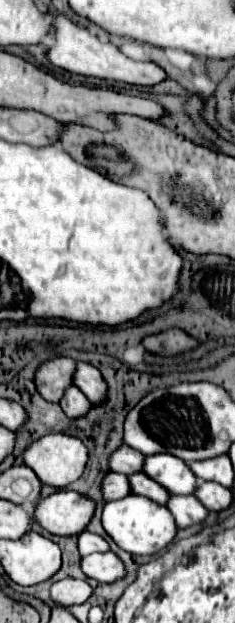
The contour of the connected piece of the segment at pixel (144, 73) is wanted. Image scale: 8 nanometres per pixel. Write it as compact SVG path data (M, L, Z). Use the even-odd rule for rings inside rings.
M57 16L53 28L55 28L57 42L55 42L55 46L49 48L49 54L47 54L49 62L53 66L65 68L65 70L69 70L73 74L81 74L81 76L107 78L107 80L127 82L127 84L135 84L135 86L155 86L155 84L167 80L165 70L159 68L157 64L153 64L153 62L135 62L135 60L127 58L125 54L119 52L119 48L115 44L101 42L89 30L79 28L77 24L67 20L65 16Z

